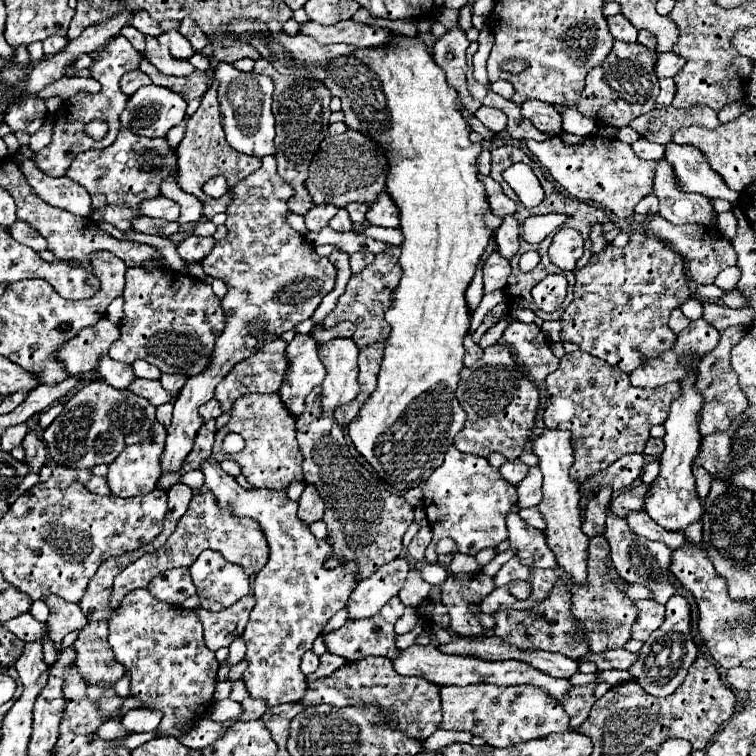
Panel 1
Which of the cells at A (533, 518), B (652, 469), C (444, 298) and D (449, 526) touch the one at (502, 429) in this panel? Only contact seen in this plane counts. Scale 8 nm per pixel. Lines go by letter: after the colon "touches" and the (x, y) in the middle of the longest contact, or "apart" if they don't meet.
A: apart
B: apart
C: touches (459, 404)
D: touches (469, 453)

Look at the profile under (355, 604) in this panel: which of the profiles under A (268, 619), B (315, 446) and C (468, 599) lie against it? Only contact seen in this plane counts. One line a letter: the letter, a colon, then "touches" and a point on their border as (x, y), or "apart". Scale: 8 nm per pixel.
A: touches (351, 593)
B: touches (379, 568)
C: apart

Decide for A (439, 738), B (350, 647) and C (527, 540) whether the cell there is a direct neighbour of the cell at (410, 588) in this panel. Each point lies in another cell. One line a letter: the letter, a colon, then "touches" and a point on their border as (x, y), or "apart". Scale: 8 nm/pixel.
A: apart
B: touches (401, 601)
C: apart

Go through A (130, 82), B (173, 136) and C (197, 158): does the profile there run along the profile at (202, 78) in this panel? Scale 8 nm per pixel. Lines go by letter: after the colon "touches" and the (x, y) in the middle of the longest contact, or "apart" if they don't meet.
A: touches (145, 74)
B: apart
C: touches (207, 89)

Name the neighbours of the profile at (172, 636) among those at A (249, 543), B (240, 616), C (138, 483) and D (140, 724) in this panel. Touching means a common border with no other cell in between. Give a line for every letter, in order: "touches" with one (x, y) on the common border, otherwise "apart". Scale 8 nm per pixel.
A: touches (129, 592)
B: touches (203, 632)
C: apart
D: touches (157, 710)

